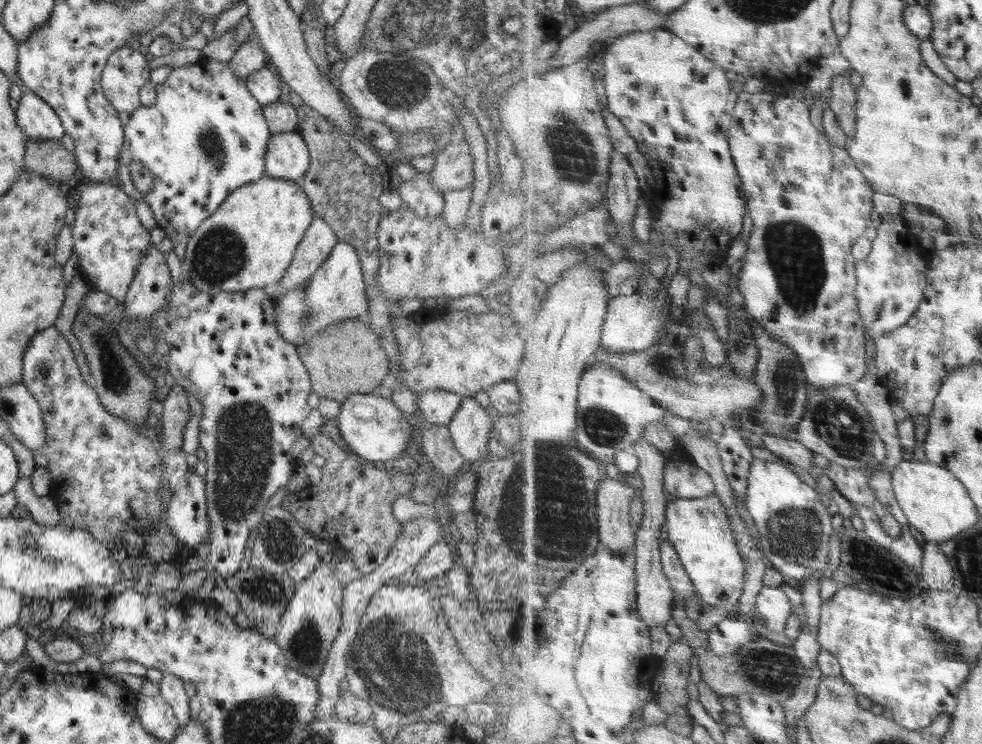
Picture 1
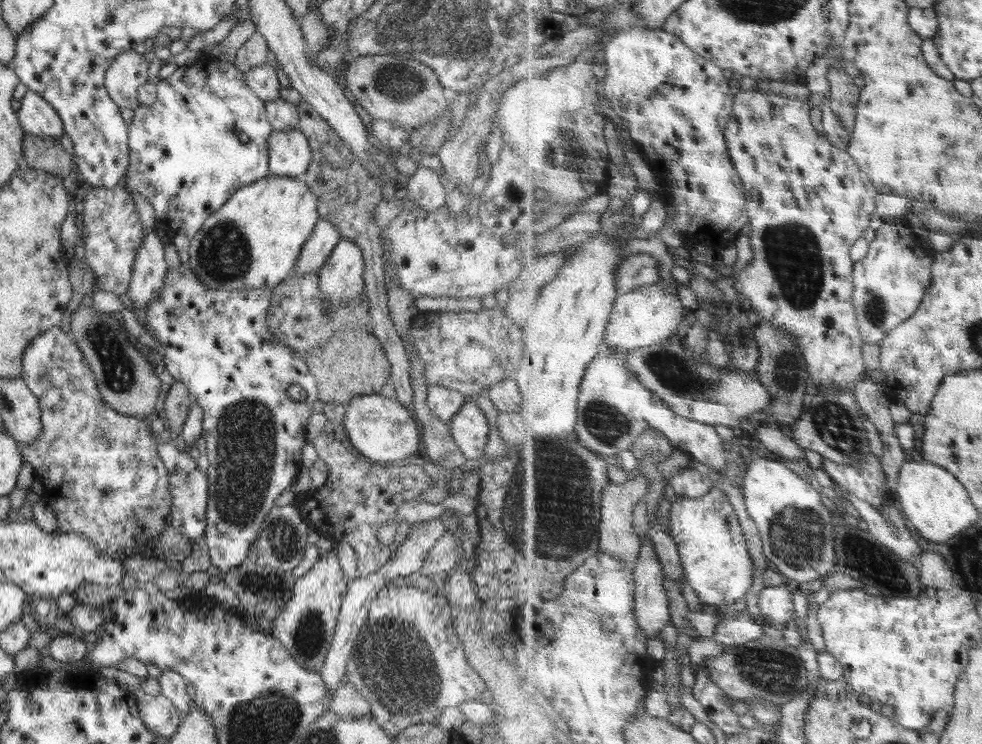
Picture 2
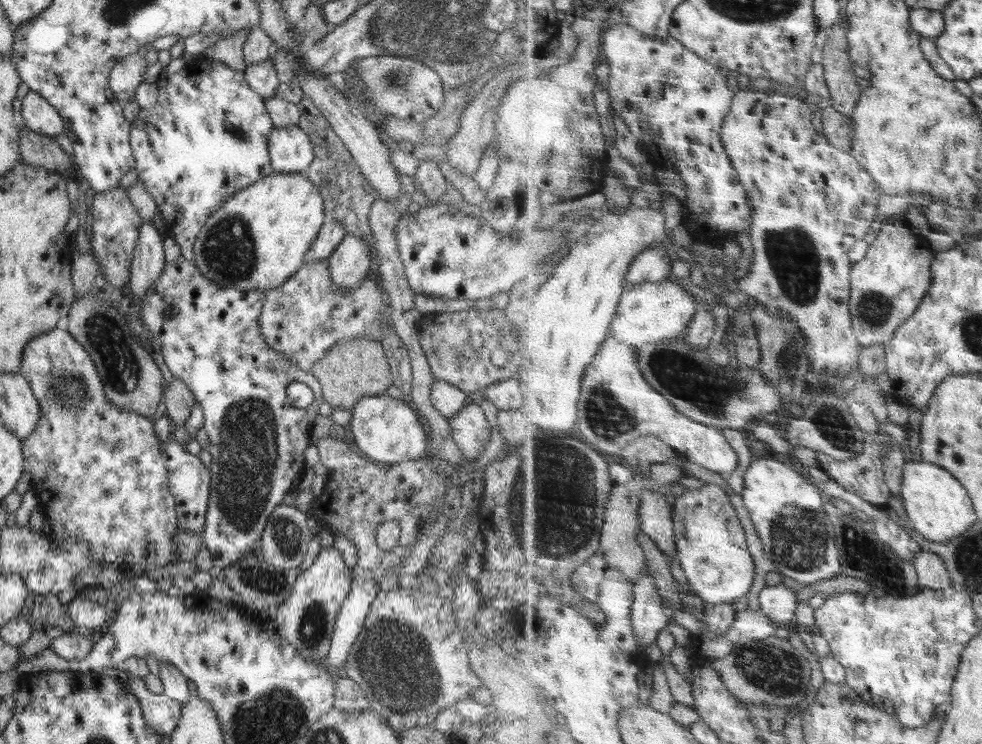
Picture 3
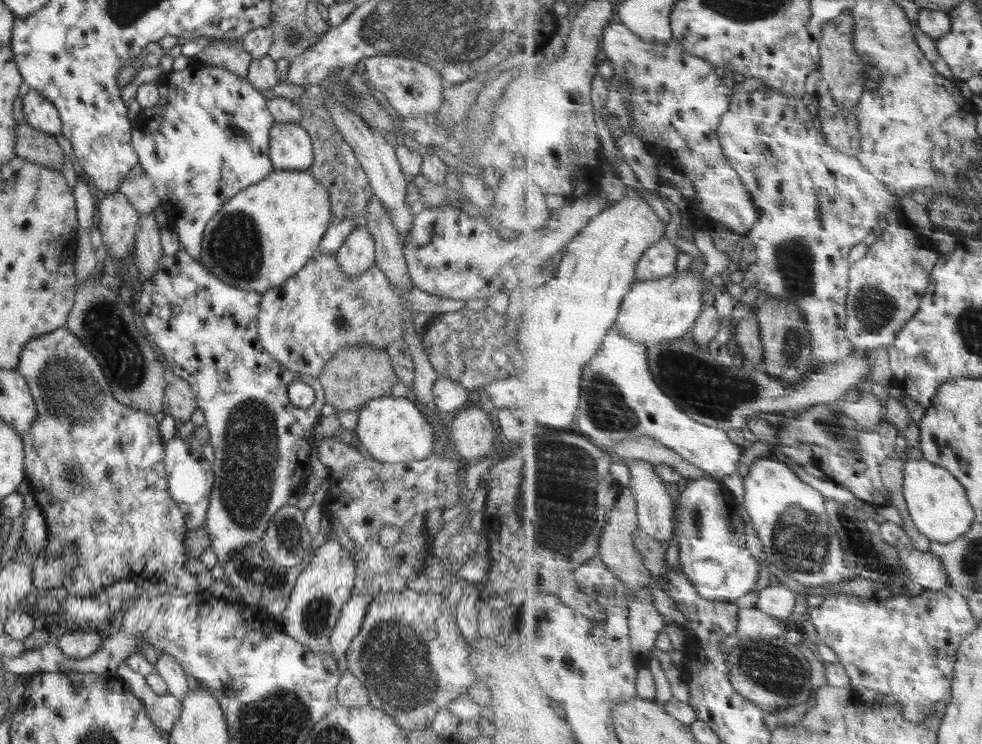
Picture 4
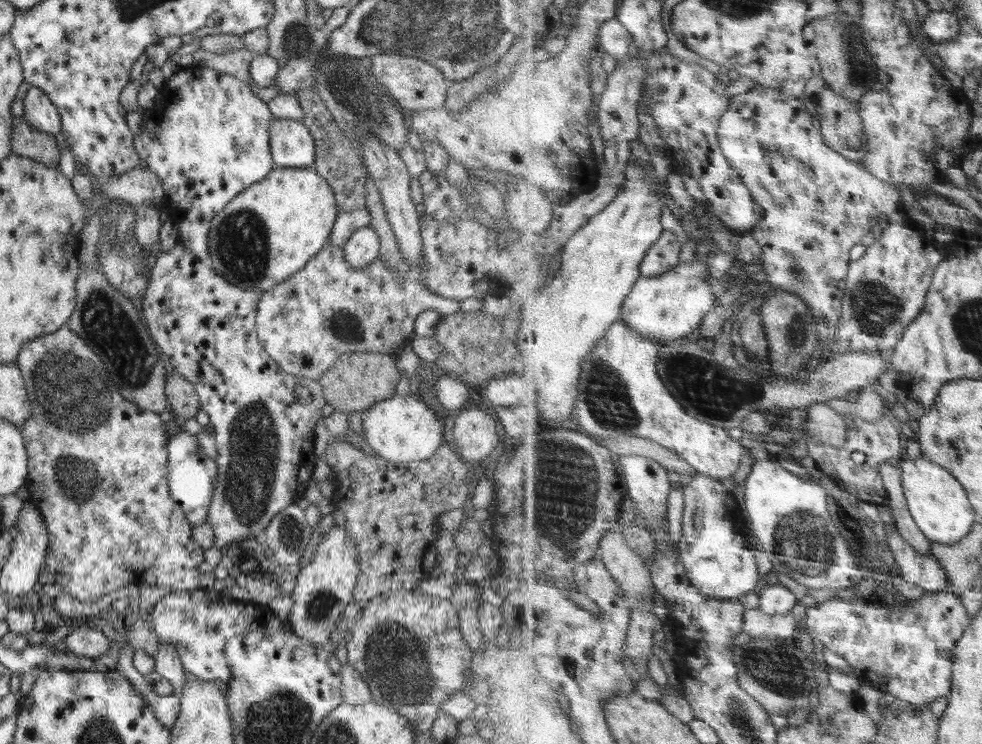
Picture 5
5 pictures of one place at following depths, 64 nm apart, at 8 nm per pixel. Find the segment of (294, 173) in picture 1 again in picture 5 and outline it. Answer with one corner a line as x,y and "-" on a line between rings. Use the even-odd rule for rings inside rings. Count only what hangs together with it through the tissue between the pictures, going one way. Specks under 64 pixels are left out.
270,119
269,141
276,167
311,168
315,160
315,140
301,120

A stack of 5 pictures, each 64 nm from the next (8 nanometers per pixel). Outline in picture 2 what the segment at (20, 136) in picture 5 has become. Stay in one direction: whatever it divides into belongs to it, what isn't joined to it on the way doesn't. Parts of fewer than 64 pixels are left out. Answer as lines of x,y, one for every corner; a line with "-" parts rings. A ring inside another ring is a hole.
24,133
22,148
23,164
63,179
70,174
75,163
75,157
64,150
59,139
54,137

